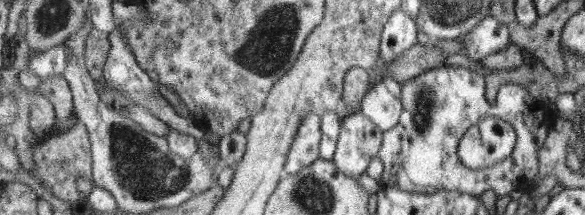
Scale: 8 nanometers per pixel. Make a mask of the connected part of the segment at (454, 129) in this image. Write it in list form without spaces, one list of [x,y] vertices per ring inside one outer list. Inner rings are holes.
[[[449,66],[432,68],[424,72],[424,74],[420,74],[420,76],[403,83],[403,114],[398,125],[385,132],[379,152],[379,156],[385,164],[385,169],[379,183],[383,187],[387,186],[393,189],[400,189],[403,192],[424,195],[441,191],[459,191],[471,196],[481,197],[489,190],[494,190],[496,197],[509,194],[516,189],[516,186],[522,184],[522,178],[524,178],[524,182],[536,179],[538,148],[542,146],[546,134],[542,134],[544,132],[544,130],[540,130],[542,124],[538,124],[542,120],[534,118],[532,110],[534,110],[534,100],[528,96],[524,86],[512,83],[500,85],[494,104],[490,104],[490,100],[486,98],[486,80],[484,80],[484,75],[473,72],[472,68]],[[488,116],[499,116],[508,124],[511,124],[516,134],[516,143],[514,143],[510,155],[504,161],[500,161],[494,166],[473,169],[465,165],[463,160],[460,159],[460,140],[470,130],[470,127],[474,127],[477,122],[487,119]]]

